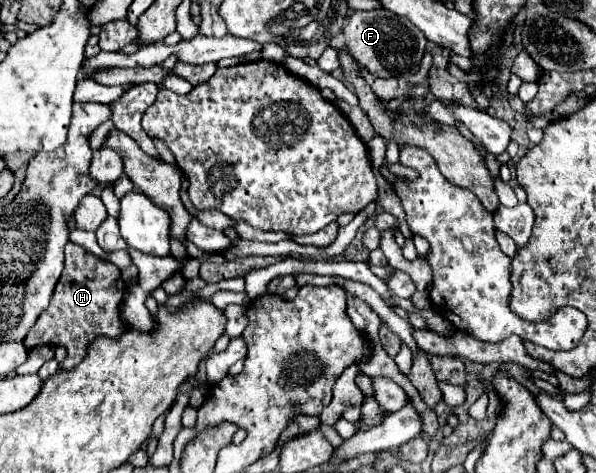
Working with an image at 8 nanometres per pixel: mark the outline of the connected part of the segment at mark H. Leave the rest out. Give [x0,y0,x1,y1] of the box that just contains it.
[23,240,125,368]

